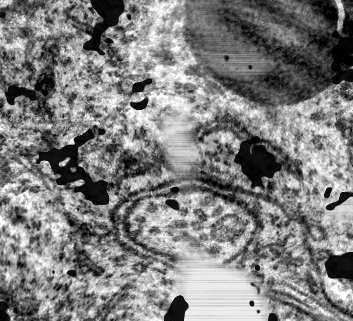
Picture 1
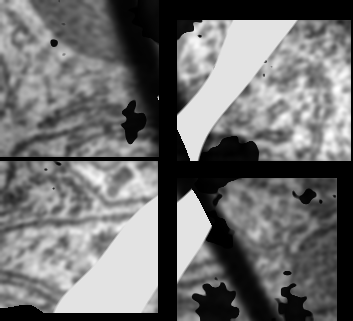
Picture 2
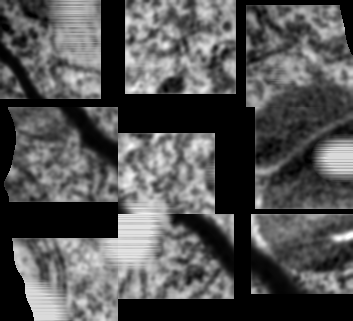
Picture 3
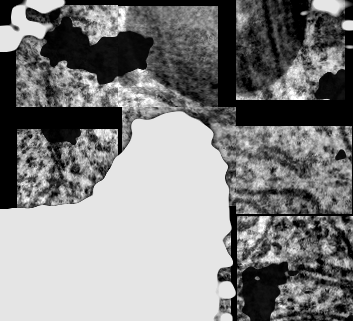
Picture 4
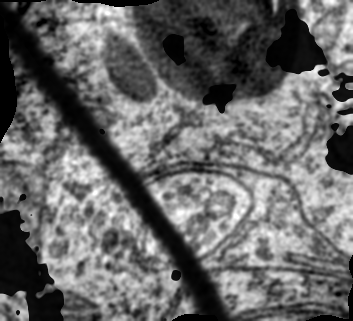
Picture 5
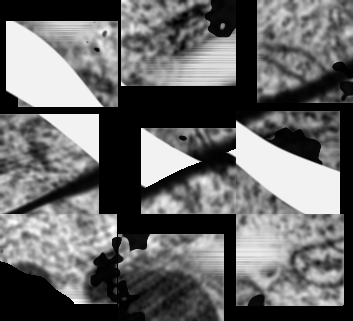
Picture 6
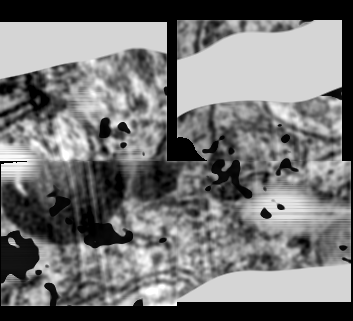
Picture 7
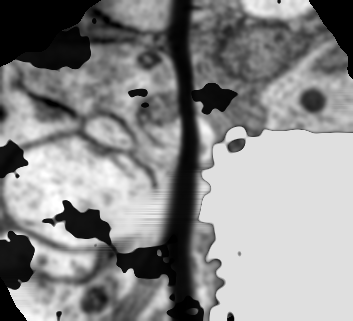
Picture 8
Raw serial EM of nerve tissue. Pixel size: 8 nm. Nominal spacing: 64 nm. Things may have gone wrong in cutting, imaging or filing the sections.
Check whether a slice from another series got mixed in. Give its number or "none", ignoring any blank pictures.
8

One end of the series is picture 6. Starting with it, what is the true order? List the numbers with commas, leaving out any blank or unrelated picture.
6, 1, 4, 5, 2, 7, 3

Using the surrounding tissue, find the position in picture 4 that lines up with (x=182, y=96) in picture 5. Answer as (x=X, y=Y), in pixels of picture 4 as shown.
(x=179, y=94)

